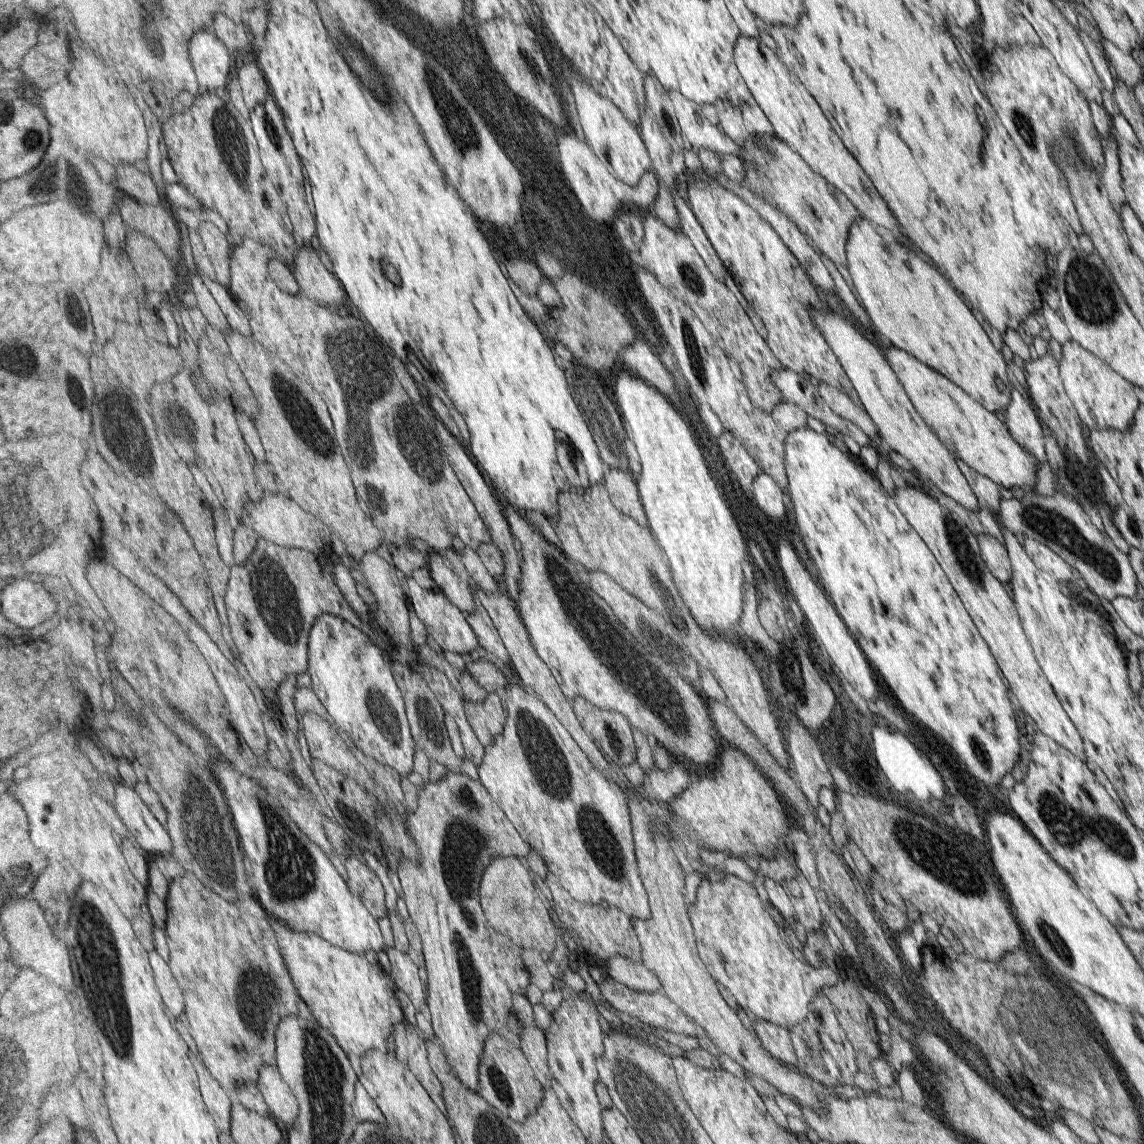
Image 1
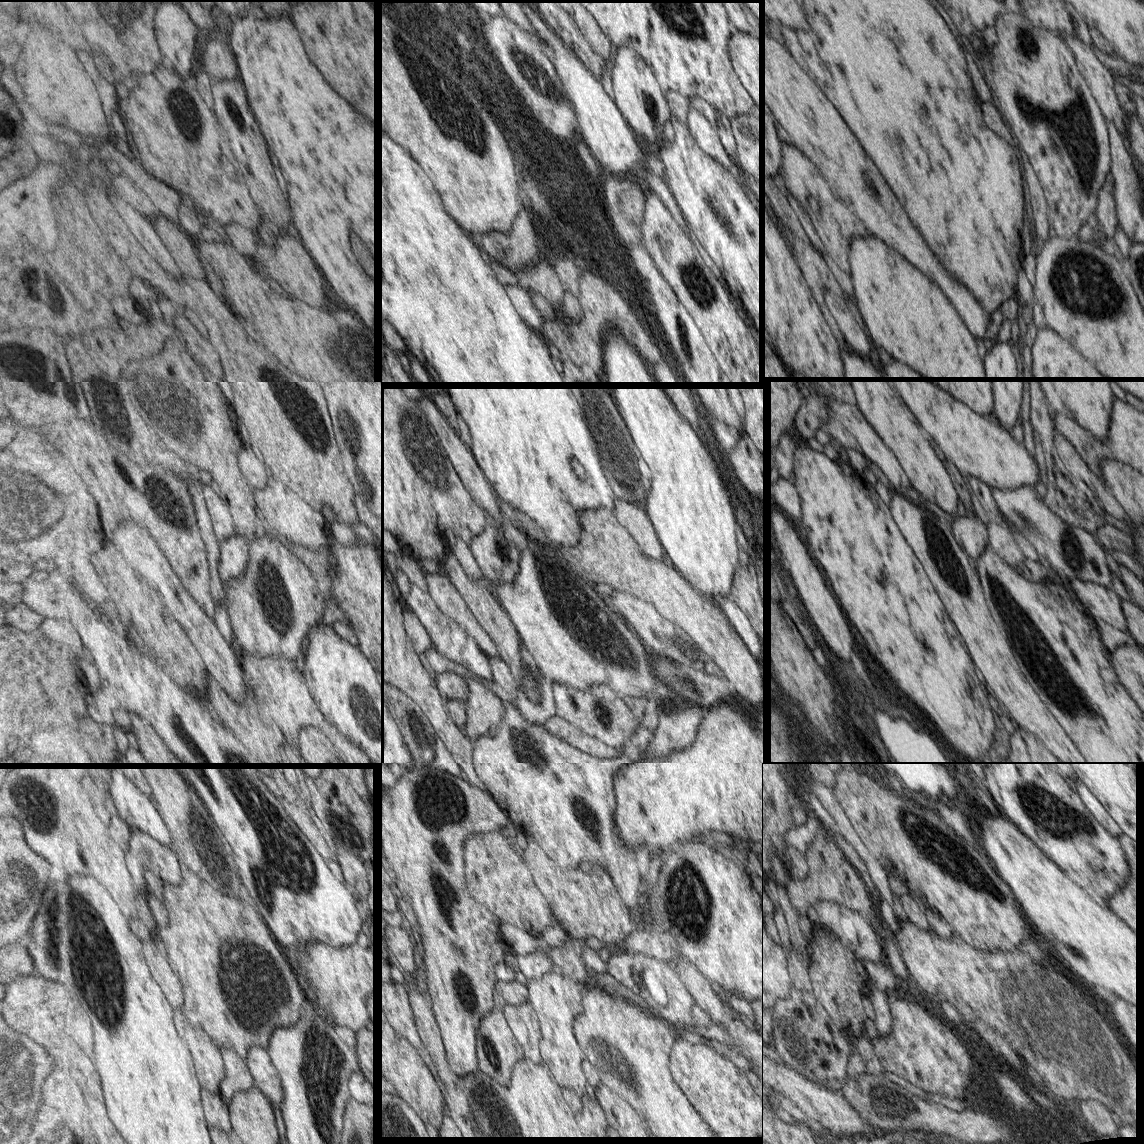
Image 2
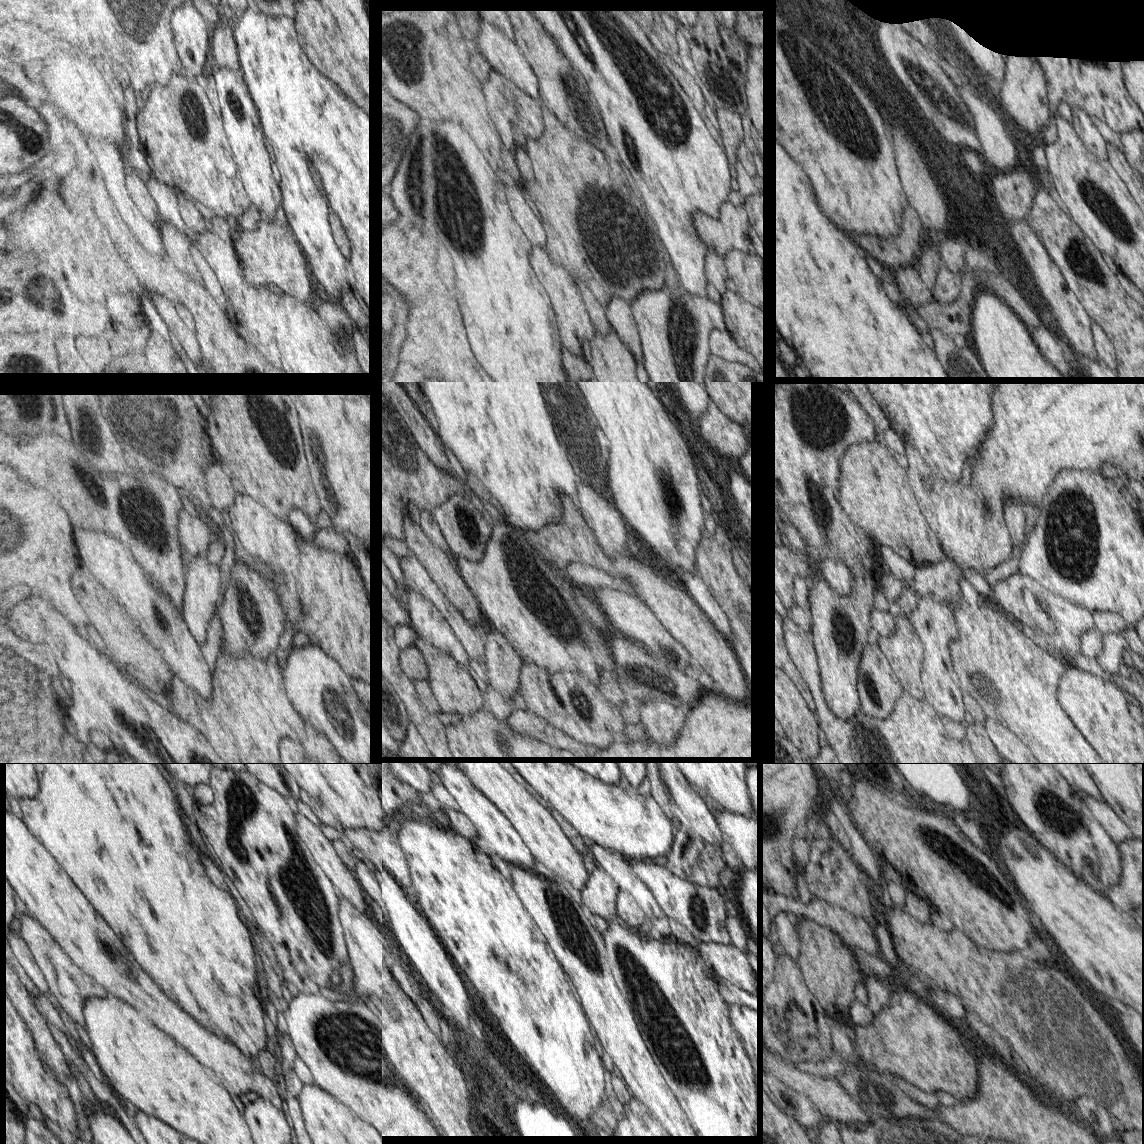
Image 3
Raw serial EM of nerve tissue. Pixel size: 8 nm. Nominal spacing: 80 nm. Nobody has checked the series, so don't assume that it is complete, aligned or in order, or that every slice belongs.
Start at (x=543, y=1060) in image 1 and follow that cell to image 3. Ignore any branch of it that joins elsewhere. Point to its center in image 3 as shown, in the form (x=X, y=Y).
(x=906, y=653)

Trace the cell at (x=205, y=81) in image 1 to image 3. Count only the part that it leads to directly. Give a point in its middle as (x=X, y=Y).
(x=193, y=36)

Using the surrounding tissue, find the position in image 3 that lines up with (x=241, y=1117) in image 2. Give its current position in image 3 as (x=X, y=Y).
(x=607, y=371)

